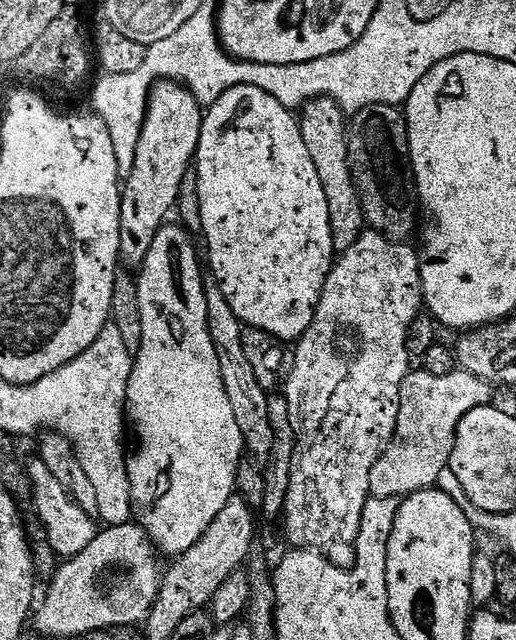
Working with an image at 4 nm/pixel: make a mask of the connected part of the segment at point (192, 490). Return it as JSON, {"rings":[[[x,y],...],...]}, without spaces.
{"rings":[[[165,224],[160,227],[160,231],[154,236],[154,244],[150,244],[150,252],[146,252],[146,260],[143,266],[138,271],[138,281],[136,287],[138,288],[138,304],[140,305],[140,311],[142,312],[142,348],[134,356],[132,363],[132,375],[128,381],[128,404],[126,407],[126,418],[130,423],[130,430],[136,433],[136,451],[131,451],[128,454],[128,480],[130,482],[130,492],[132,493],[132,512],[135,521],[144,529],[147,541],[151,543],[157,551],[161,550],[164,554],[172,554],[171,556],[179,556],[187,552],[191,546],[196,546],[198,540],[202,536],[202,532],[206,532],[206,528],[210,528],[210,524],[214,524],[214,516],[218,516],[218,512],[222,512],[222,508],[226,508],[226,504],[233,498],[234,491],[236,490],[236,470],[240,467],[242,461],[242,455],[245,453],[244,449],[244,437],[242,432],[238,428],[238,420],[234,420],[234,411],[230,408],[230,396],[226,396],[226,388],[222,384],[222,376],[220,375],[220,369],[218,368],[218,356],[216,355],[216,349],[214,348],[214,340],[210,340],[210,328],[208,327],[208,305],[206,304],[206,292],[204,291],[204,283],[206,276],[200,272],[200,262],[202,266],[202,258],[196,255],[196,246],[192,243],[193,235],[189,231],[185,230],[180,224]]]}

